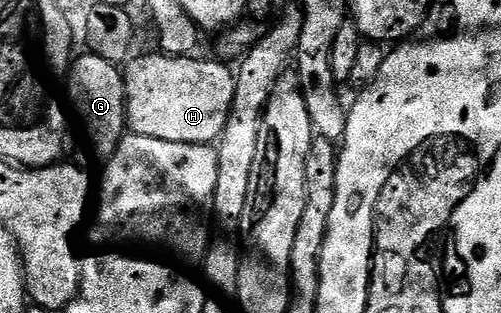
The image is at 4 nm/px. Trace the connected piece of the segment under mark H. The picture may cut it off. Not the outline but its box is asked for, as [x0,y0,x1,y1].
[125,54,235,144]

